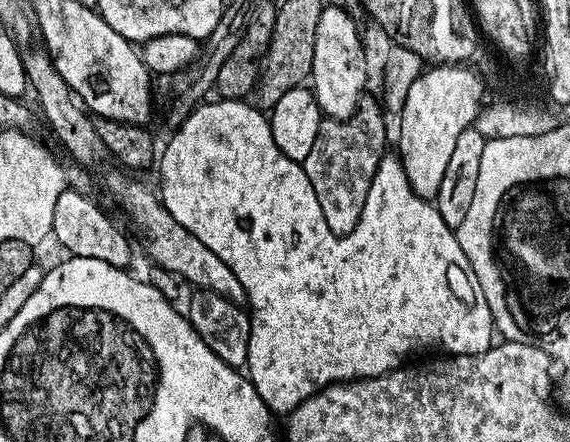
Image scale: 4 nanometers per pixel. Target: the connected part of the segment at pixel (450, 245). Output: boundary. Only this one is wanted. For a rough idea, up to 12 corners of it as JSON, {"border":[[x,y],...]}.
{"border":[[211,99],[162,204],[246,291],[271,413],[496,321],[383,155],[322,222],[261,107]]}

